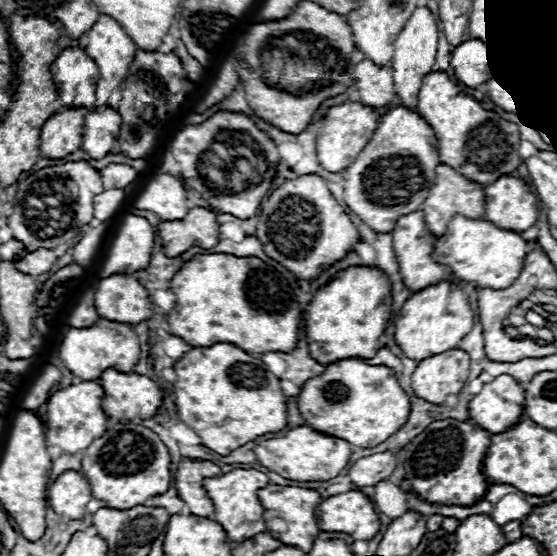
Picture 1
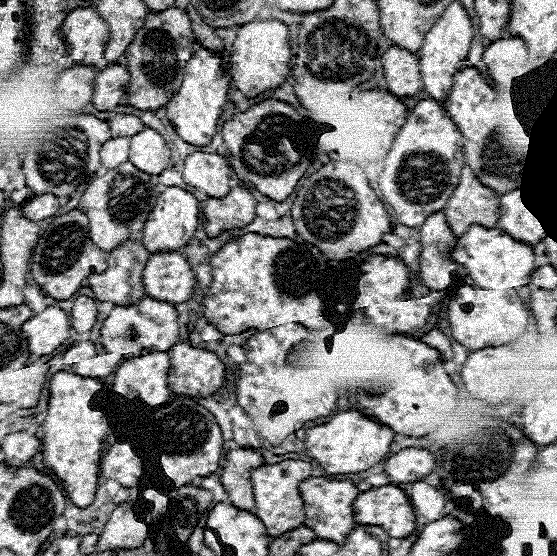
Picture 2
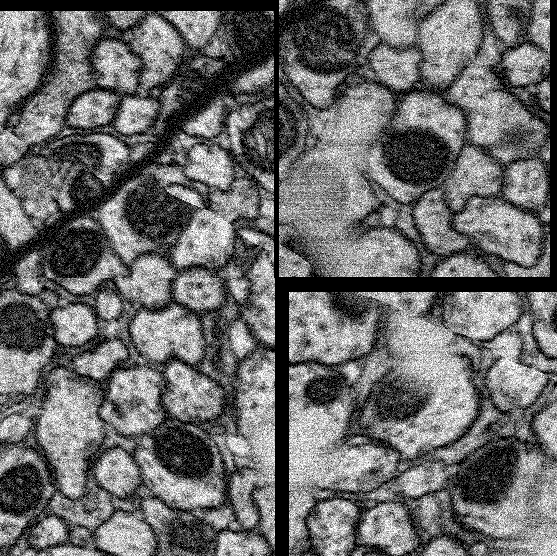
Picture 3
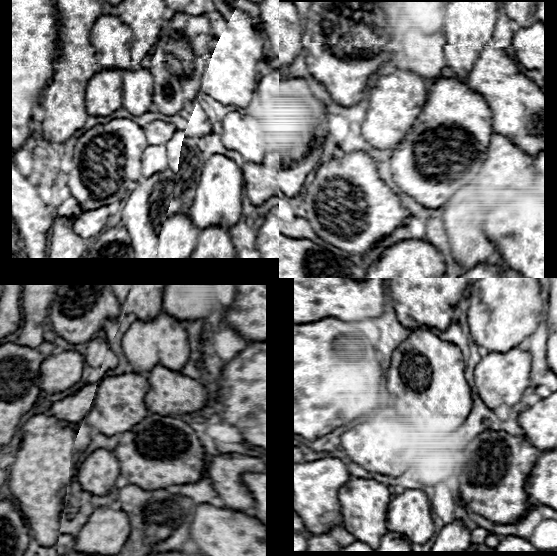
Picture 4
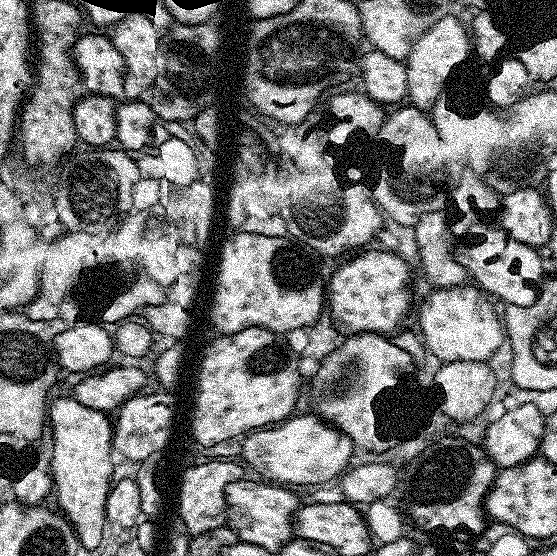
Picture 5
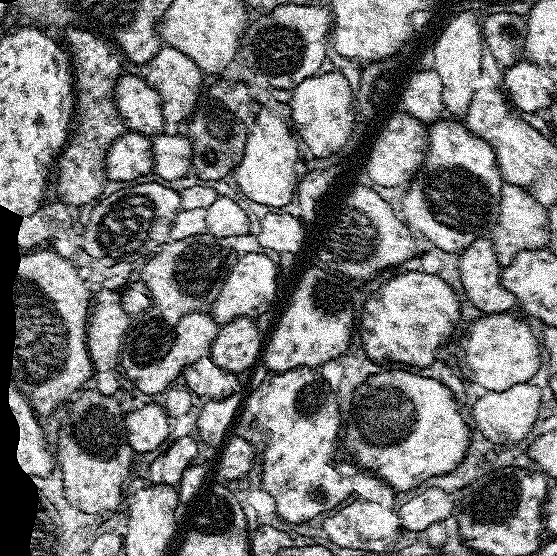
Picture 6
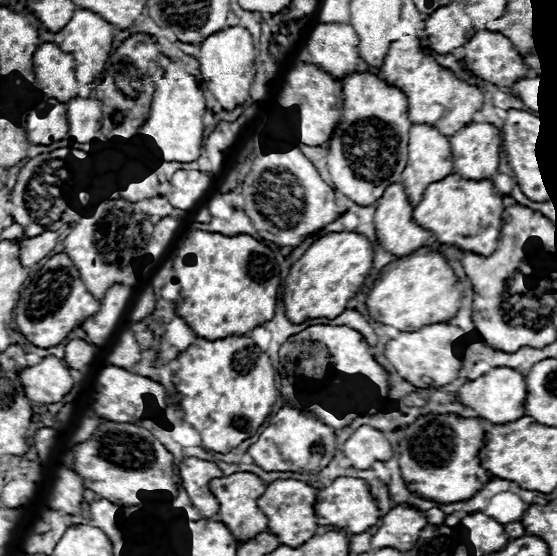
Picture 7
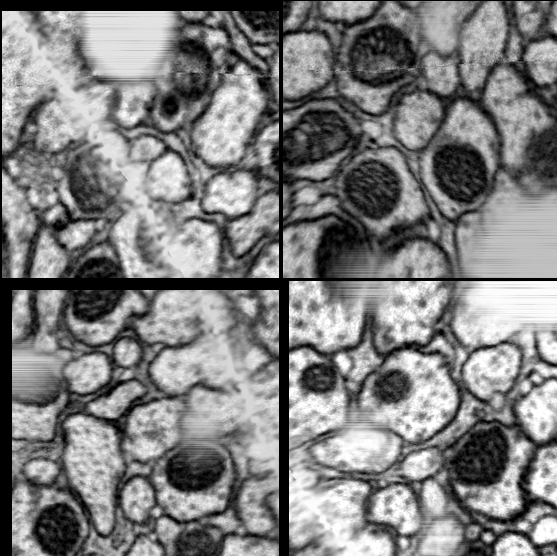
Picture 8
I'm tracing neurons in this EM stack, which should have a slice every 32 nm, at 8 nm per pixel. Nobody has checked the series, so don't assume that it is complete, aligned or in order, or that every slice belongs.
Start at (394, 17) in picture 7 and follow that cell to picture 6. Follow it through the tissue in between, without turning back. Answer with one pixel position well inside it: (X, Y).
(458, 54)

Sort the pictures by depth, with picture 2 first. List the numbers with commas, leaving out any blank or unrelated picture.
2, 5, 1, 8, 4, 3, 6, 7

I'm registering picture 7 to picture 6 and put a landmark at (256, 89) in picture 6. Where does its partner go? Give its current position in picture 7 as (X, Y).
(164, 43)

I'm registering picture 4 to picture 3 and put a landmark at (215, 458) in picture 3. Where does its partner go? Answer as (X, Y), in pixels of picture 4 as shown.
(193, 442)

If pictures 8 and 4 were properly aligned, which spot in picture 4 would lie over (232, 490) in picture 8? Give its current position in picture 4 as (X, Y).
(202, 463)

